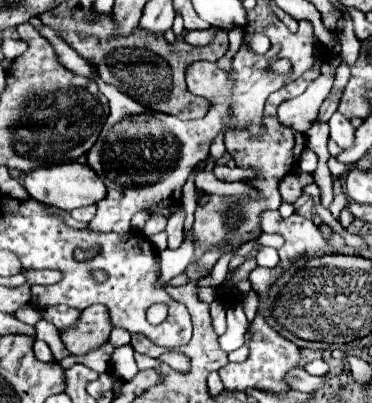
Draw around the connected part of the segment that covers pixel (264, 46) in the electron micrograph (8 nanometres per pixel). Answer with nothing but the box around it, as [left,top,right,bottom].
[243,36,271,54]

